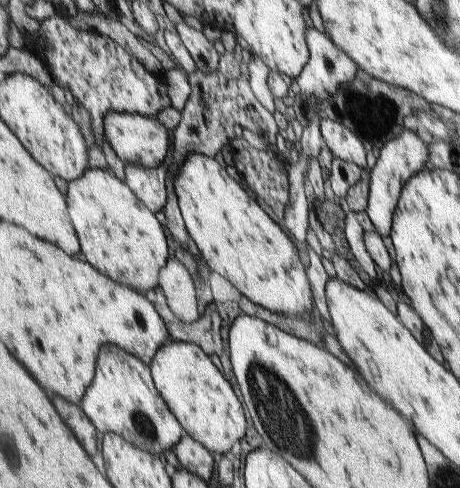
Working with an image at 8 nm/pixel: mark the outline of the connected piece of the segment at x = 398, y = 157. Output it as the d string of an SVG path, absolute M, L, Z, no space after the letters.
M406 128L401 130L401 136L385 142L381 146L377 162L370 170L369 195L367 198L367 208L365 208L367 216L369 216L376 232L381 237L392 234L395 213L399 208L400 194L412 179L413 174L417 174L417 172L425 169L427 158L429 158L427 156L427 146L419 140L419 136L415 136L415 132Z

